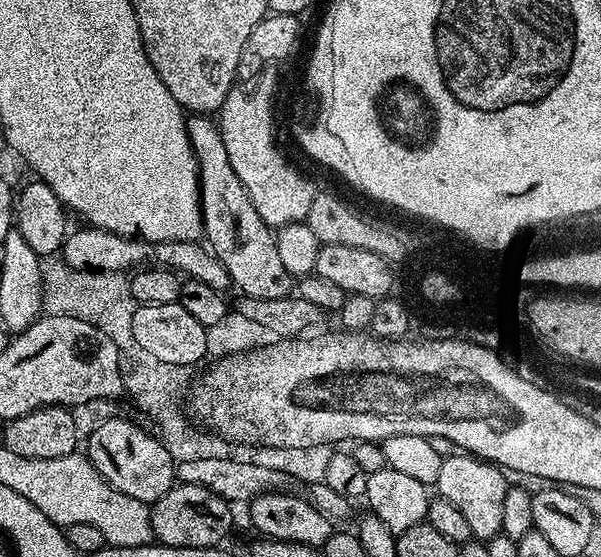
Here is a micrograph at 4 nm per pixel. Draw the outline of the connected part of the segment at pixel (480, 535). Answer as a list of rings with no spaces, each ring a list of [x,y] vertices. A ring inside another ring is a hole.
[[[468,453],[446,454],[441,461],[439,477],[435,491],[440,498],[451,501],[471,528],[473,538],[488,541],[501,534],[503,525],[503,505],[507,497],[509,483],[503,479],[501,468],[496,463],[490,463],[478,456]]]

